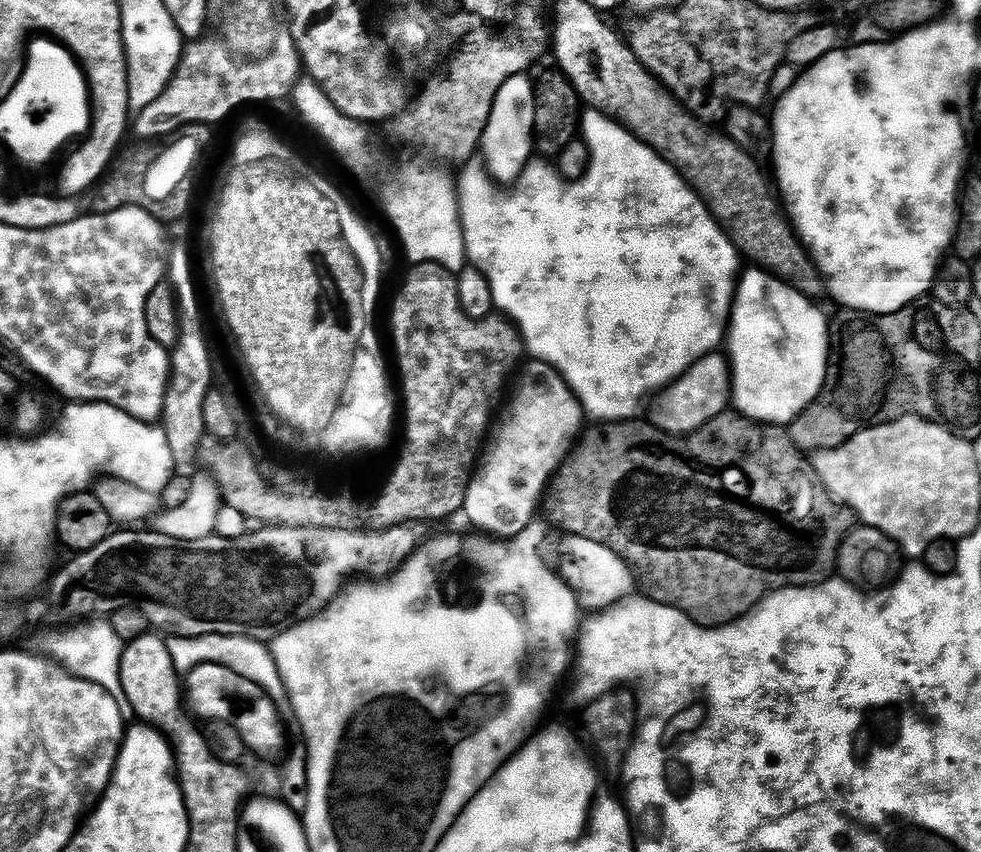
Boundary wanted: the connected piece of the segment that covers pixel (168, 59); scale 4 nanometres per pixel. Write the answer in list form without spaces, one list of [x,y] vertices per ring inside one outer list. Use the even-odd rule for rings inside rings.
[[[152,8],[132,10],[126,16],[126,23],[121,26],[124,43],[124,65],[129,84],[129,106],[131,113],[141,112],[165,89],[176,72],[183,56],[184,39],[174,26],[170,16]]]

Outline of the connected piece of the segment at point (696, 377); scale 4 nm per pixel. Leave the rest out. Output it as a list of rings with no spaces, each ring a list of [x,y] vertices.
[[[709,354],[701,358],[651,401],[653,404],[650,422],[658,430],[662,430],[665,437],[691,436],[702,426],[709,424],[715,416],[725,411],[727,404],[724,403],[729,403],[730,400],[730,386],[725,375],[724,378],[722,376],[722,366],[724,364],[725,367],[726,360],[723,355],[722,357],[716,355]]]

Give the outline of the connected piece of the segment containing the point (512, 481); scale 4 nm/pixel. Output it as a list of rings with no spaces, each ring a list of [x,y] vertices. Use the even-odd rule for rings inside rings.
[[[532,358],[529,361],[528,365],[525,363],[519,369],[520,377],[519,372],[515,377],[516,389],[513,390],[500,421],[498,416],[491,425],[482,459],[468,481],[468,493],[464,499],[463,515],[468,515],[468,520],[474,527],[496,536],[492,538],[515,538],[533,527],[532,519],[536,516],[536,507],[539,506],[540,499],[546,496],[546,489],[556,475],[557,468],[569,459],[586,424],[586,417],[579,401],[559,372],[542,360]]]

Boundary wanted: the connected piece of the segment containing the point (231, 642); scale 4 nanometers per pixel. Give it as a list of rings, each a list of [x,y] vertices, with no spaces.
[[[172,636],[168,640],[168,649],[172,655],[172,661],[177,673],[187,674],[200,664],[221,664],[234,674],[242,674],[242,678],[249,685],[261,688],[269,696],[272,708],[278,713],[281,721],[293,719],[292,699],[288,696],[286,682],[276,665],[276,659],[272,656],[271,647],[267,643],[253,640],[246,636],[200,636],[186,637]]]

